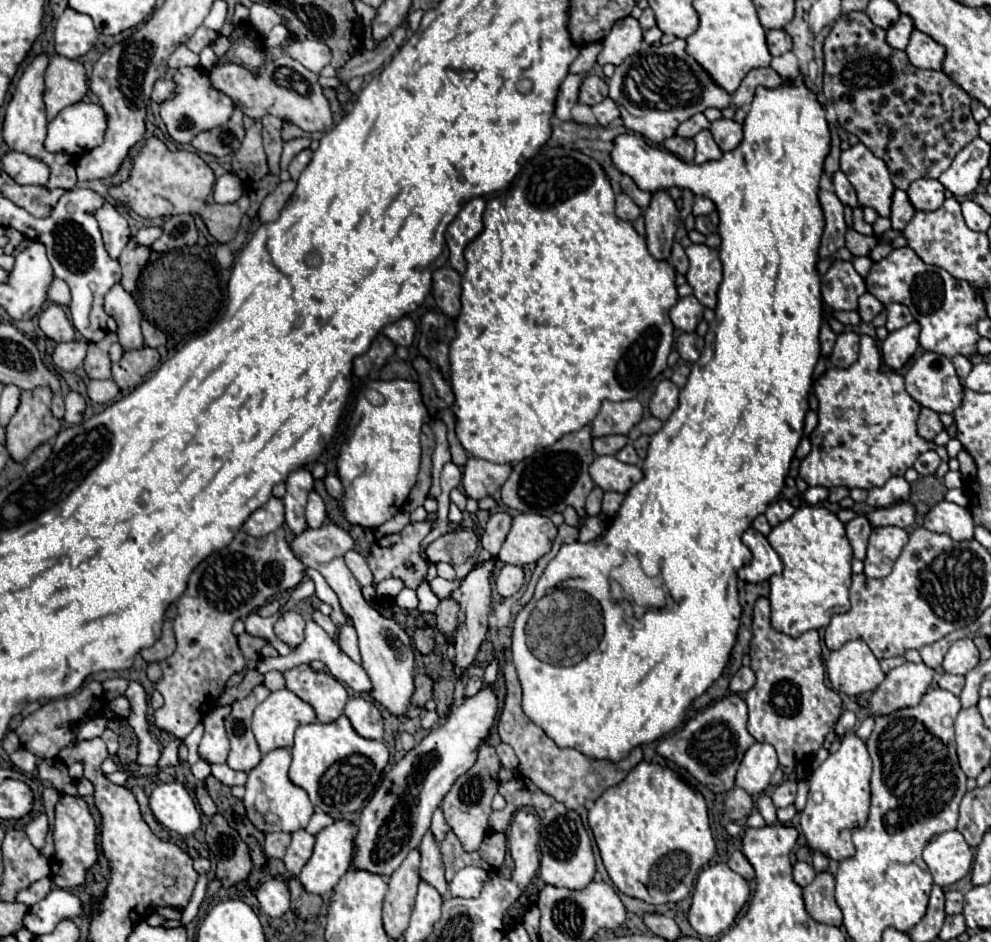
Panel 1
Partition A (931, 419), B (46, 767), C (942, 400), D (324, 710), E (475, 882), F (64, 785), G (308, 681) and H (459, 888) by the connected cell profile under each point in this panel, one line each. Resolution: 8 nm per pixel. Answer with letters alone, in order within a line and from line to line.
A
B F
C
D G
E H

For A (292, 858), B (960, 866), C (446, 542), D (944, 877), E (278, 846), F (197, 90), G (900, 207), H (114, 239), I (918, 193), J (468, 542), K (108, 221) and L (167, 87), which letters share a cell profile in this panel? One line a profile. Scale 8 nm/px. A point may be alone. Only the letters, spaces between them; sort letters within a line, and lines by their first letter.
A
B D
C J
E
F
G
H K
I
L

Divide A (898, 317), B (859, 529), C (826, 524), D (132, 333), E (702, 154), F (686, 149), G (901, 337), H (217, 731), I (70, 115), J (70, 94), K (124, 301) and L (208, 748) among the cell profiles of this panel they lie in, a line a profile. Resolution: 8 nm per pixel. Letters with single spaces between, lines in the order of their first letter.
A
B
C
D K
E
F
G
H L
I
J

